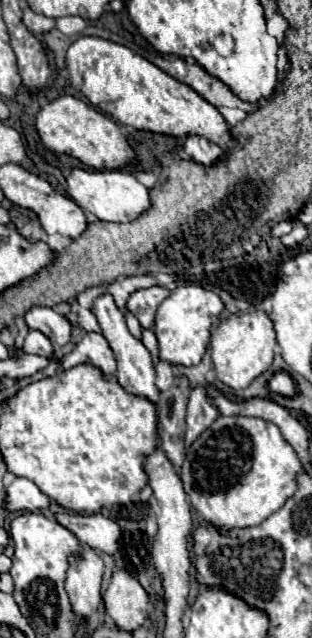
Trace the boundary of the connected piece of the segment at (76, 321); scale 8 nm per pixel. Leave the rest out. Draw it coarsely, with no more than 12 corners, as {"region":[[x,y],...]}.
{"region":[[70,301],[70,313],[64,315],[70,325],[84,331],[100,331],[90,309]]}

